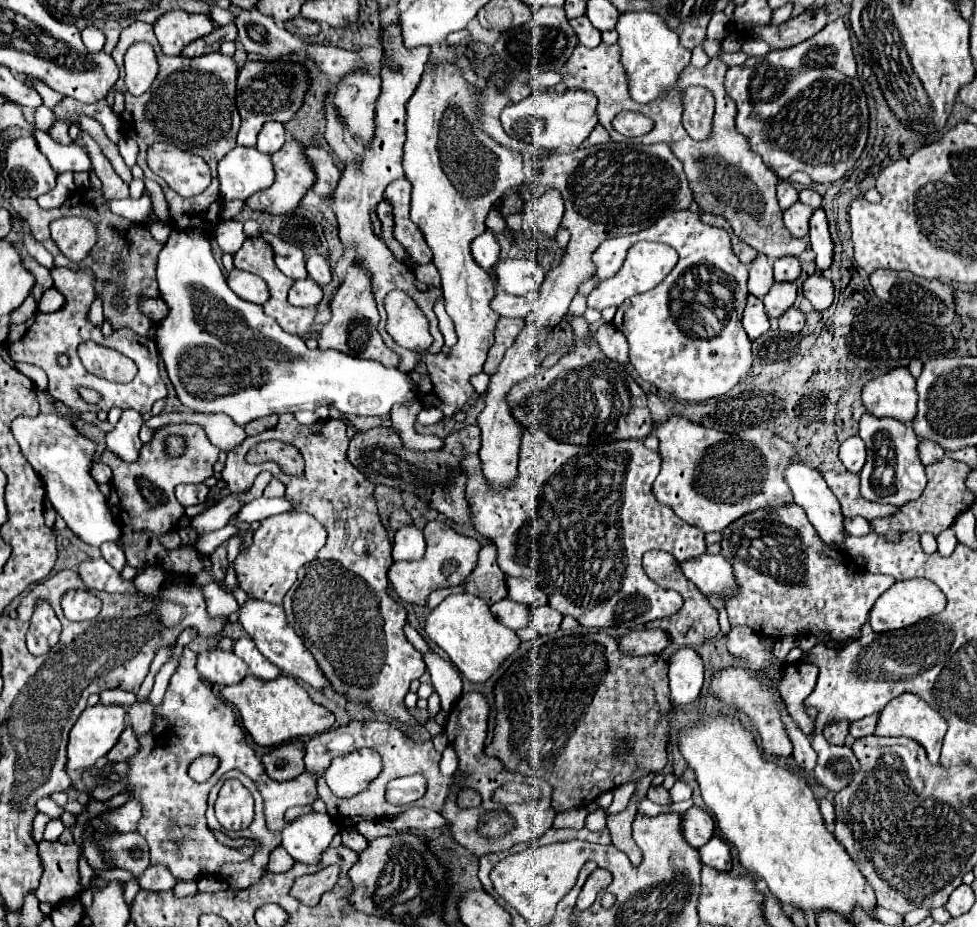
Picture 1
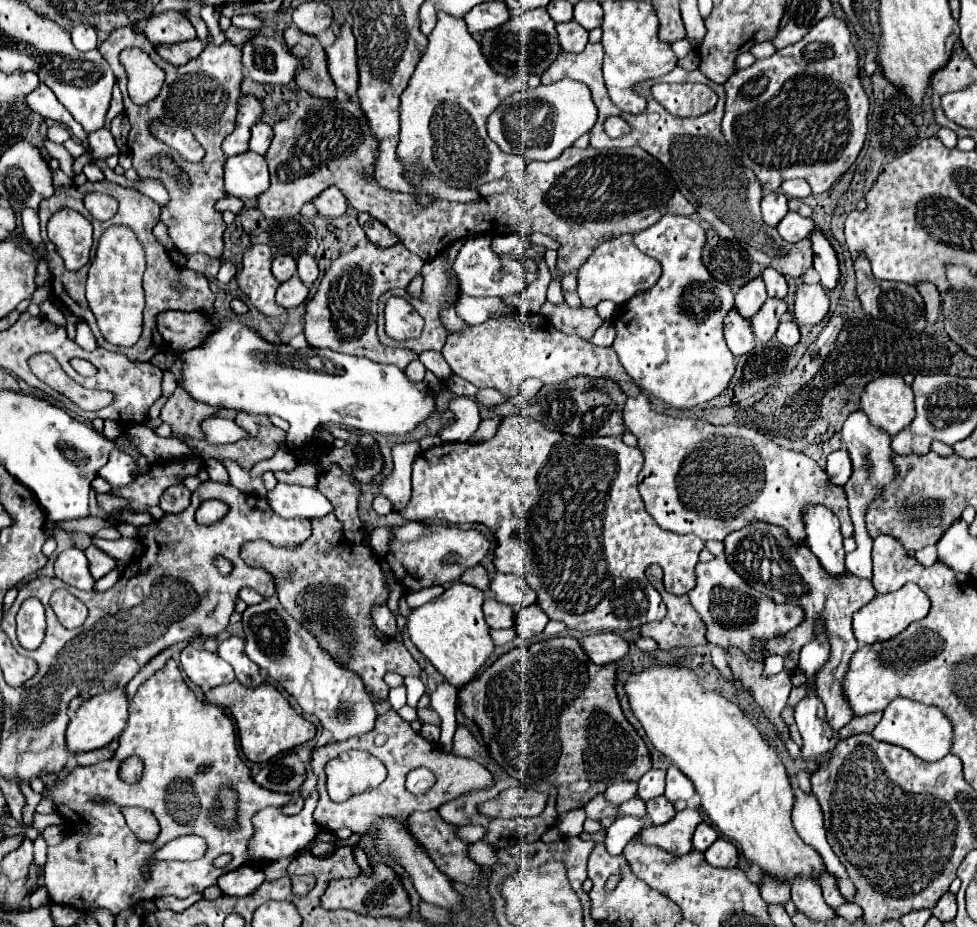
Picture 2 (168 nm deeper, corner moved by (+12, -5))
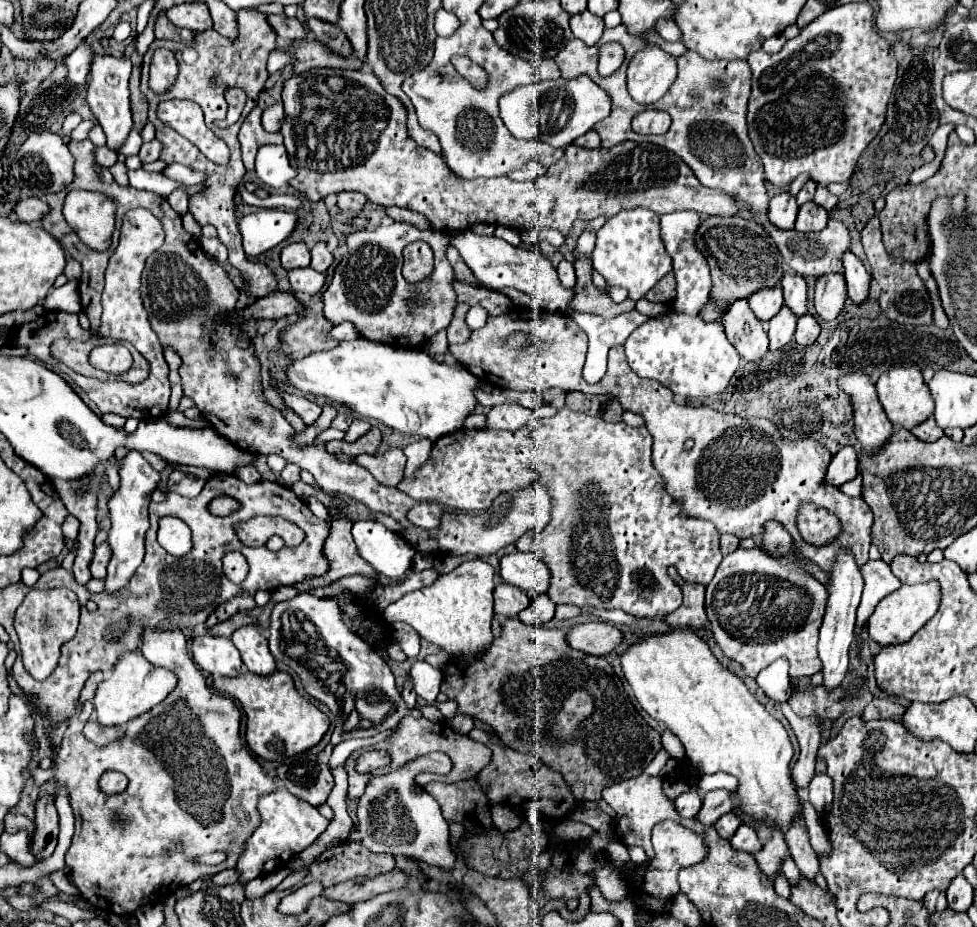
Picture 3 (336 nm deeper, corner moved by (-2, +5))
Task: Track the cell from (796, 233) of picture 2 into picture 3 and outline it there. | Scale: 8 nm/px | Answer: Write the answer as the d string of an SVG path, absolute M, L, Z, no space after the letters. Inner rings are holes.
M806 202L800 206L794 228L800 232L818 232L828 224L828 220L830 214L822 206L818 206L816 202Z

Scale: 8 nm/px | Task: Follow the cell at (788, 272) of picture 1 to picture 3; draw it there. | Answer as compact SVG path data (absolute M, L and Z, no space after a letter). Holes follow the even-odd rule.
M784 274L782 280L782 290L784 290L784 304L796 314L802 316L806 314L806 282L798 274Z

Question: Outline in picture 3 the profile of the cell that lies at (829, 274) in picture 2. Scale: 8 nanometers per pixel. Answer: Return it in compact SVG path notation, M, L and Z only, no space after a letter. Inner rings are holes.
M844 252L842 256L842 266L844 266L844 280L848 286L848 296L860 304L868 298L868 282L870 282L870 274L866 272L864 264L852 254L852 252Z

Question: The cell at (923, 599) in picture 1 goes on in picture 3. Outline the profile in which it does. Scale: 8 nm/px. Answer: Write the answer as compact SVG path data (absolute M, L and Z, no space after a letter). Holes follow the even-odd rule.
M936 580L914 584L914 586L902 586L900 590L892 592L884 600L880 600L874 614L868 618L870 638L874 642L878 642L880 646L910 640L936 614L940 598L942 598L942 592L940 592Z

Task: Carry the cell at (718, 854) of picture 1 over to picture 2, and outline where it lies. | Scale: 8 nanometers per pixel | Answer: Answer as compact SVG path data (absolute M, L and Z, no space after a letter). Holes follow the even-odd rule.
M718 838L706 852L706 862L714 868L734 868L738 864L738 850L732 842Z

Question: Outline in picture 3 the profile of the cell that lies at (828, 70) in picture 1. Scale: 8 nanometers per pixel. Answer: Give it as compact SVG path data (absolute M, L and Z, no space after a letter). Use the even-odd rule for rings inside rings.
M844 4L844 6L832 8L824 12L822 16L818 16L814 22L810 22L794 40L788 40L778 54L766 54L764 50L758 50L748 56L748 64L752 70L752 94L748 102L748 136L756 148L756 154L762 158L766 180L782 188L782 186L788 186L798 174L806 172L806 174L812 174L812 180L818 186L826 186L832 182L848 182L850 176L854 174L854 166L860 154L874 140L874 136L880 132L880 126L884 124L886 106L888 106L894 80L896 80L896 60L890 50L890 44L878 34L878 30L872 24L872 6L870 4Z

